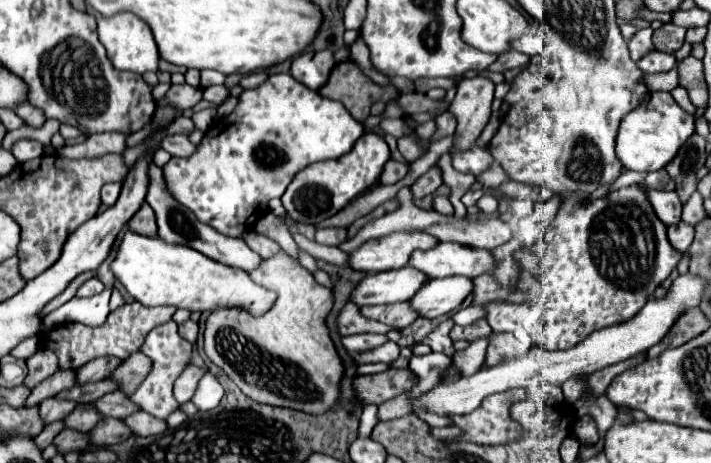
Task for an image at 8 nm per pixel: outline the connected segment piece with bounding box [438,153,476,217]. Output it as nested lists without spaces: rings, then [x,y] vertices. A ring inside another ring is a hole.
[[[450,153],[442,155],[440,157],[440,169],[442,169],[442,177],[444,177],[444,183],[450,187],[450,203],[454,205],[454,215],[456,217],[464,217],[466,215],[466,207],[462,205],[460,197],[474,185],[474,177],[472,175],[464,175],[464,173],[458,173],[452,163],[450,163]]]

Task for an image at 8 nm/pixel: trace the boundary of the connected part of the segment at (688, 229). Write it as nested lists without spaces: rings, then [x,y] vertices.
[[[680,221],[676,225],[668,225],[668,239],[670,239],[674,249],[684,253],[688,249],[688,245],[692,243],[692,237],[694,237],[694,227],[692,225],[688,225],[684,221]]]

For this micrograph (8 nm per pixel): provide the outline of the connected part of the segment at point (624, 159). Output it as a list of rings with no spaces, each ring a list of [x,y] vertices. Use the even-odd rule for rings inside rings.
[[[652,91],[636,109],[622,117],[616,135],[616,157],[624,169],[658,171],[678,153],[680,145],[684,145],[694,131],[694,117],[680,109],[668,91]]]

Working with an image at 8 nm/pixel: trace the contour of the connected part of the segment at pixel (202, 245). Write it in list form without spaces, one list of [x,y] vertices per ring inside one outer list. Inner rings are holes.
[[[154,163],[150,165],[150,187],[148,187],[148,195],[146,195],[148,205],[154,209],[156,213],[156,221],[158,221],[158,235],[168,241],[168,243],[176,243],[176,245],[186,245],[192,249],[198,249],[200,253],[208,255],[210,259],[216,259],[224,265],[230,267],[240,267],[244,271],[254,271],[260,267],[262,257],[256,255],[240,237],[226,237],[216,233],[212,227],[196,221],[194,213],[190,209],[184,209],[178,201],[174,201],[174,197],[170,197],[166,185],[164,185],[164,177],[162,177],[162,169],[158,169]]]

